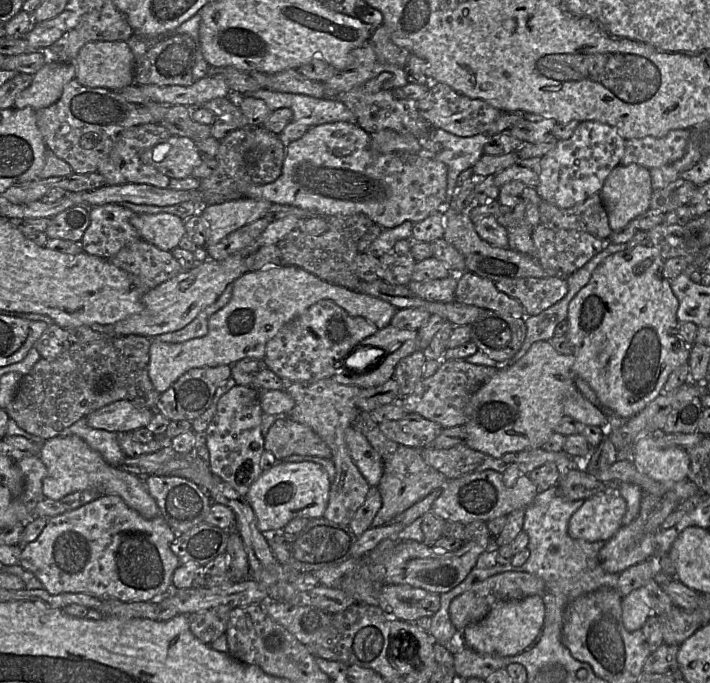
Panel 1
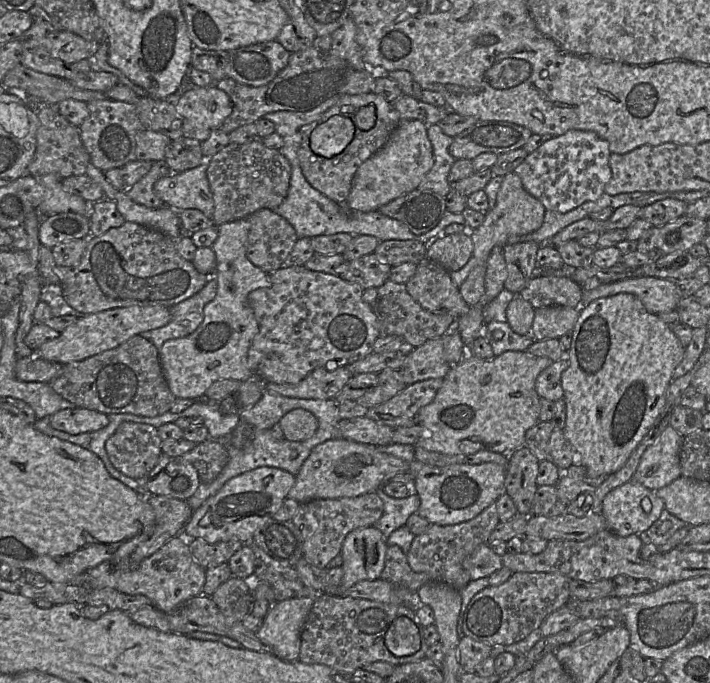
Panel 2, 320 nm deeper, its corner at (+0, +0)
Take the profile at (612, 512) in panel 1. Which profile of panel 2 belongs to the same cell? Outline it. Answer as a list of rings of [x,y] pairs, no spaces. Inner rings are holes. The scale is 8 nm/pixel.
[[[637,481],[629,482],[613,489],[603,500],[601,515],[605,518],[607,529],[613,533],[626,537],[631,534],[638,535],[651,527],[665,509],[665,502],[658,497],[655,490],[646,488]]]

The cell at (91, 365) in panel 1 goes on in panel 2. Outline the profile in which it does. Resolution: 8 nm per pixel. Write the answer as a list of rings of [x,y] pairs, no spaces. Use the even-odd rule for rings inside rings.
[[[140,334],[113,349],[81,361],[63,364],[59,375],[49,384],[57,394],[76,407],[107,415],[130,413],[155,417],[168,412],[177,399],[164,377],[159,350]]]

